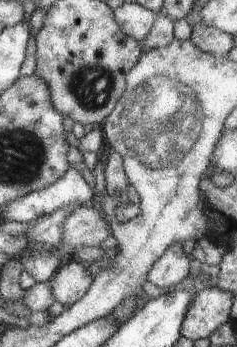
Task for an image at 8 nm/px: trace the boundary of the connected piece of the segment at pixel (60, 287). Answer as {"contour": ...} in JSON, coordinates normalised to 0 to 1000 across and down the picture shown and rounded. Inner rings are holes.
{"contour":[[[338,749],[274,752],[207,807],[228,862],[287,885],[300,882],[376,836],[388,801],[392,790],[376,781],[371,761]]]}

